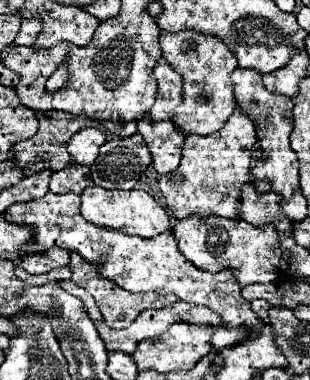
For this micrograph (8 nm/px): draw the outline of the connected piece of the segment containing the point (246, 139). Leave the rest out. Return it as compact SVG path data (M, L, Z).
M232 114L222 130L210 136L188 134L182 146L182 162L178 170L174 174L158 178L160 190L166 198L166 206L172 210L172 216L186 218L190 214L214 214L224 218L240 218L236 208L238 190L242 182L250 180L250 166L256 142L256 126L250 118L242 114Z

